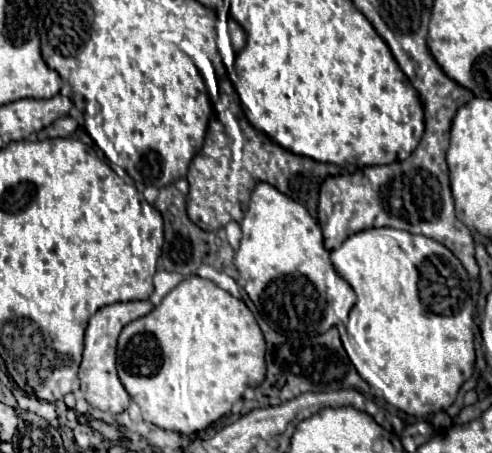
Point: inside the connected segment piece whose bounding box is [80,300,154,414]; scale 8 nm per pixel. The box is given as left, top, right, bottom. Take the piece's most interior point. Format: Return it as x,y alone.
99,383

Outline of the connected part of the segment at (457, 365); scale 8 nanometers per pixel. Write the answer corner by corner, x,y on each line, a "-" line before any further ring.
370,228
346,238
340,248
332,250
332,264
358,296
346,325
352,344
343,345
359,375
378,388
388,404
406,414
426,416
448,408
460,386
472,376
476,360
470,278
460,260
432,238
394,228

